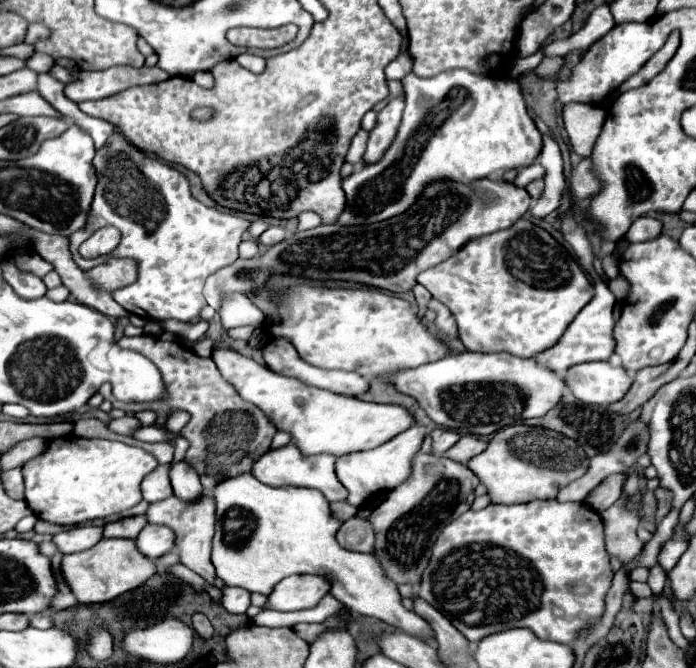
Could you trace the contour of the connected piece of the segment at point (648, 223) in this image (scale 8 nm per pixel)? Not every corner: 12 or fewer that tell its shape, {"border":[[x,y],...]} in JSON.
{"border":[[643,216],[631,225],[625,239],[634,243],[660,235],[662,222]]}

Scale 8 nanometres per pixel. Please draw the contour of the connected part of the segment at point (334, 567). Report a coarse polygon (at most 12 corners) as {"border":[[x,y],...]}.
{"border":[[220,482],[212,564],[268,596],[324,576],[352,612],[420,640],[372,554],[334,536],[318,490]]}

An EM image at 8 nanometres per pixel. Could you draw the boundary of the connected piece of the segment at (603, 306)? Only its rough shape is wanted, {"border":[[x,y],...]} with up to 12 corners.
{"border":[[614,294],[594,298],[536,360],[562,374],[614,354]]}

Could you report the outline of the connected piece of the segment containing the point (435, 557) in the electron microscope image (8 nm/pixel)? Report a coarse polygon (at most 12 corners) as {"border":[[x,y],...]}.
{"border":[[584,502],[490,504],[420,598],[470,642],[570,644],[612,584]]}

